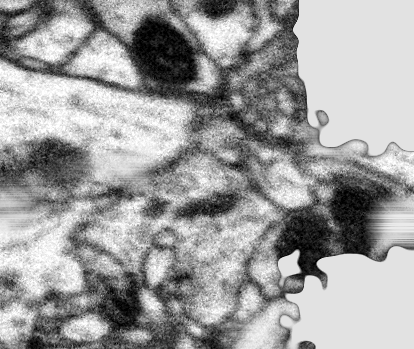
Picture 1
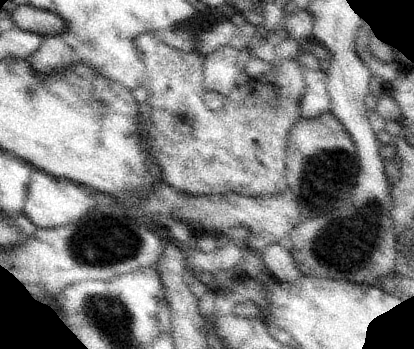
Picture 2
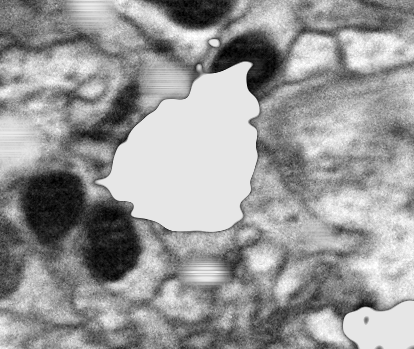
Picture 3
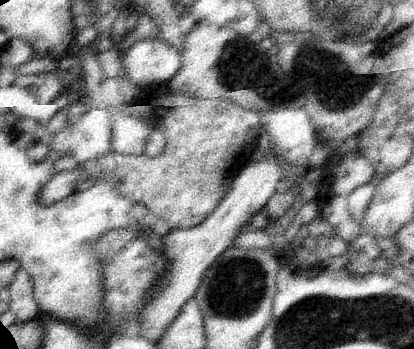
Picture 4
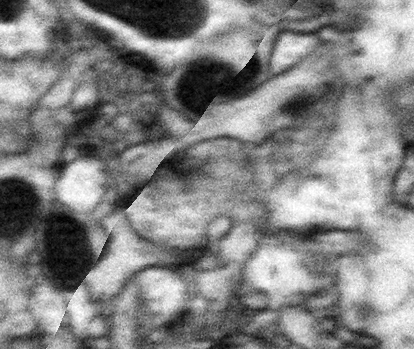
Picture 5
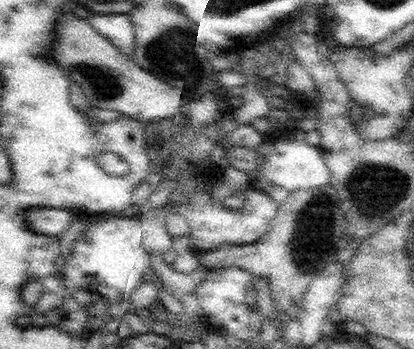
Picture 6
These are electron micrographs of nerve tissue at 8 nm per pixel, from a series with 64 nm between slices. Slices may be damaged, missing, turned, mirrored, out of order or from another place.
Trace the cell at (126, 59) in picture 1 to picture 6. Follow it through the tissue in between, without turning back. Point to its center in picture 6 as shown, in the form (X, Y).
(116, 28)

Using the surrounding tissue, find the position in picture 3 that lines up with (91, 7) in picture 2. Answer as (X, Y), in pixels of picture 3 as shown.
(402, 235)

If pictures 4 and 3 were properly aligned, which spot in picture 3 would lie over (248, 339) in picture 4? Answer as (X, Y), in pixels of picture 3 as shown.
(258, 18)

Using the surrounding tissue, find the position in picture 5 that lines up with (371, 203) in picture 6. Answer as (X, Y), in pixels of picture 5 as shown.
(9, 217)

